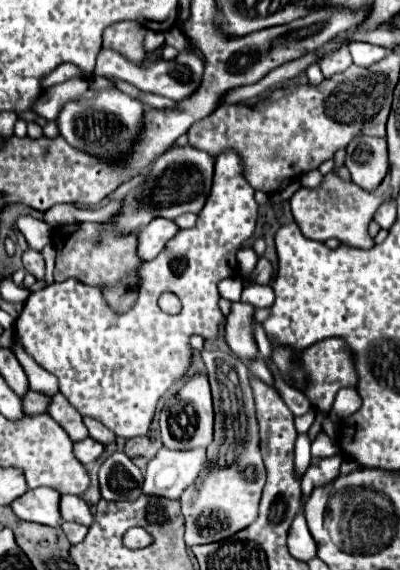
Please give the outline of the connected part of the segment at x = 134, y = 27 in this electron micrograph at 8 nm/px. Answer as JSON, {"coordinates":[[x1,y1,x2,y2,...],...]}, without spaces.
{"coordinates":[[137,21,113,23,103,31,103,47,121,53,133,65,139,65,145,57,145,31,147,27]]}

